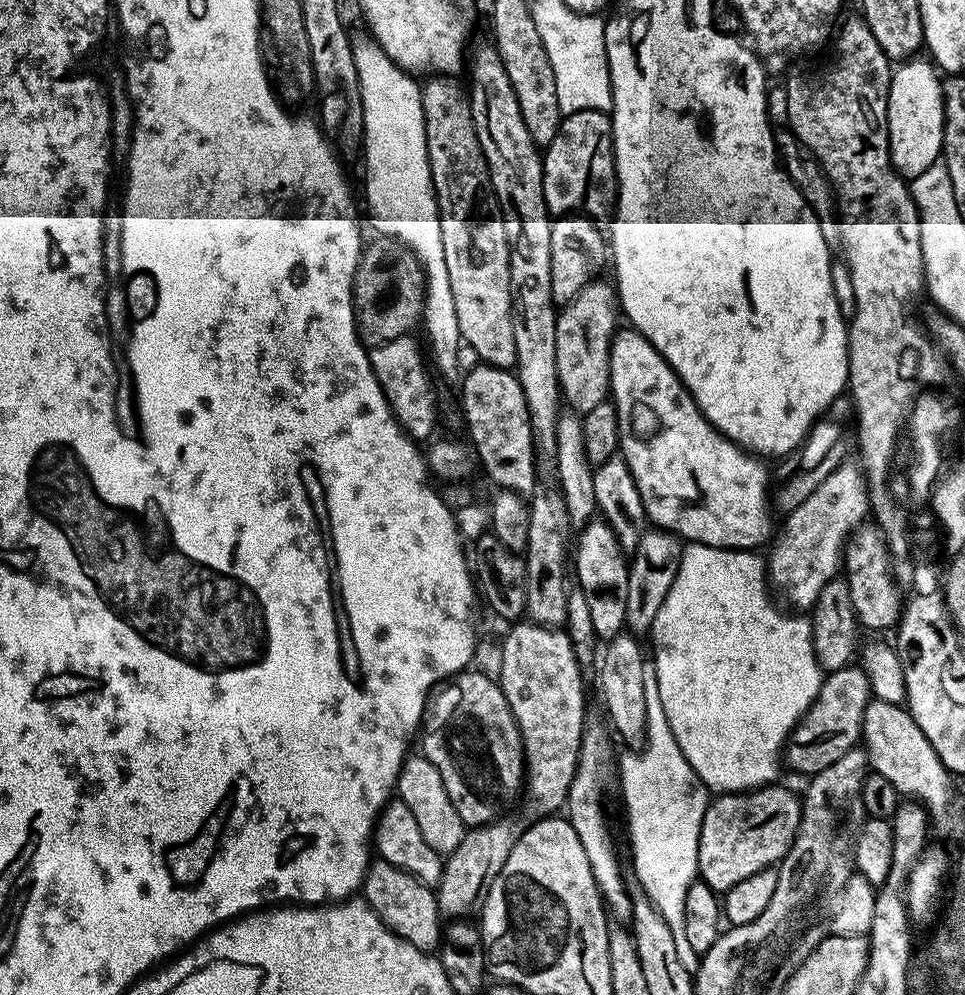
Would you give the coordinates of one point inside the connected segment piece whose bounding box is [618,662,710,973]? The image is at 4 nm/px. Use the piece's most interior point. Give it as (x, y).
(665, 801)

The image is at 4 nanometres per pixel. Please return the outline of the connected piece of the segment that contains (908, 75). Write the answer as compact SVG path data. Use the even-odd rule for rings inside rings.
M913 58L901 63L892 73L890 94L888 95L888 145L890 158L896 172L905 181L918 178L924 170L941 159L944 151L944 85L933 61L928 58Z

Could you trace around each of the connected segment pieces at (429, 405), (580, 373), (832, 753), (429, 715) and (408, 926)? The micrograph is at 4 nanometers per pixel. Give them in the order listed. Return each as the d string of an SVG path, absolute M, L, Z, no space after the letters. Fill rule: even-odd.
M409 334L399 336L390 342L382 342L382 346L374 346L368 353L368 361L378 378L378 386L382 386L382 394L390 406L390 410L395 414L396 421L404 428L404 431L417 442L431 441L433 439L432 431L438 428L438 417L436 415L437 393L432 392L432 380L428 377L428 372L424 369L424 360L426 364L426 352L415 340L415 335Z
M597 278L586 286L569 304L559 309L556 317L558 334L558 382L565 405L573 413L583 414L594 410L603 400L609 399L610 350L612 338L618 331L618 297L616 289L604 278Z
M849 666L827 673L823 677L814 702L788 737L782 753L783 763L787 767L789 764L796 772L815 774L826 770L826 766L838 762L842 754L846 754L861 743L862 718L866 714L866 706L871 699L873 699L872 687L863 668Z
M465 670L449 679L431 697L422 721L422 754L442 774L442 786L454 802L458 818L466 826L479 826L501 819L504 803L521 795L524 747L499 683L472 671Z
M376 858L369 863L364 876L362 896L378 914L380 921L398 934L398 938L429 954L439 949L442 943L442 917L436 893L429 885L421 884L418 878L406 874L406 870L398 870L398 866L390 866L390 862Z

